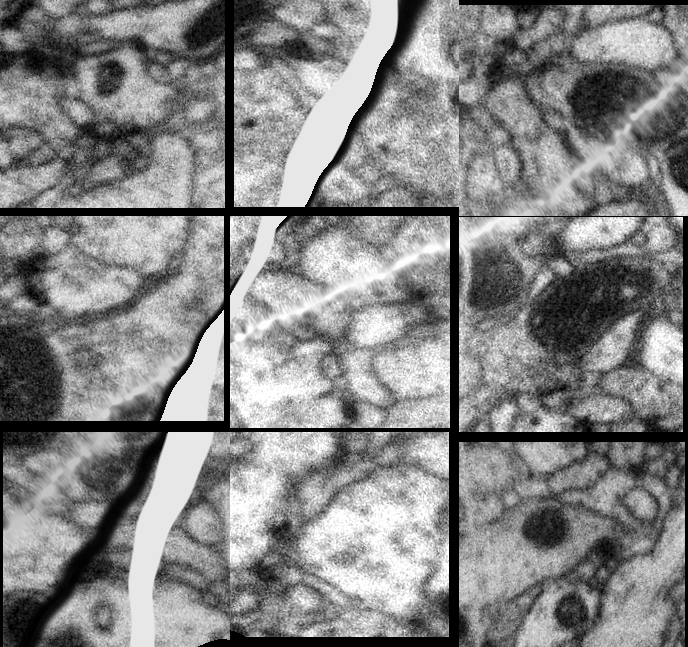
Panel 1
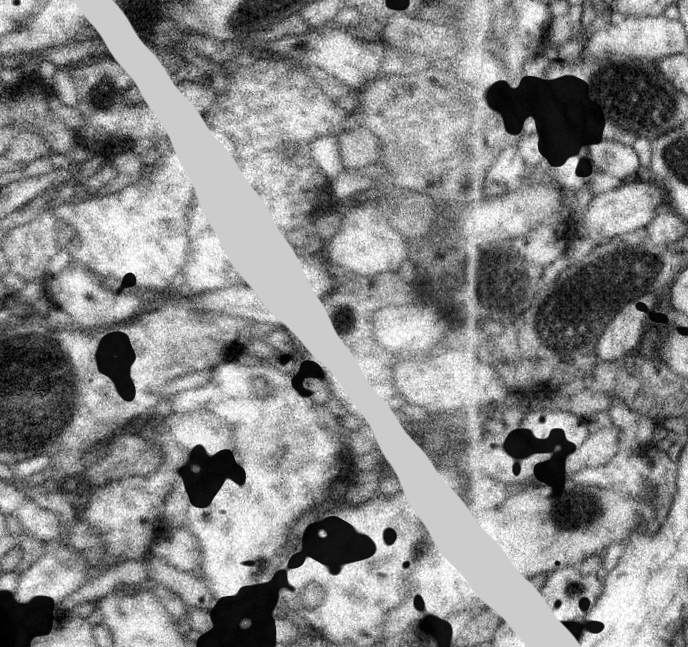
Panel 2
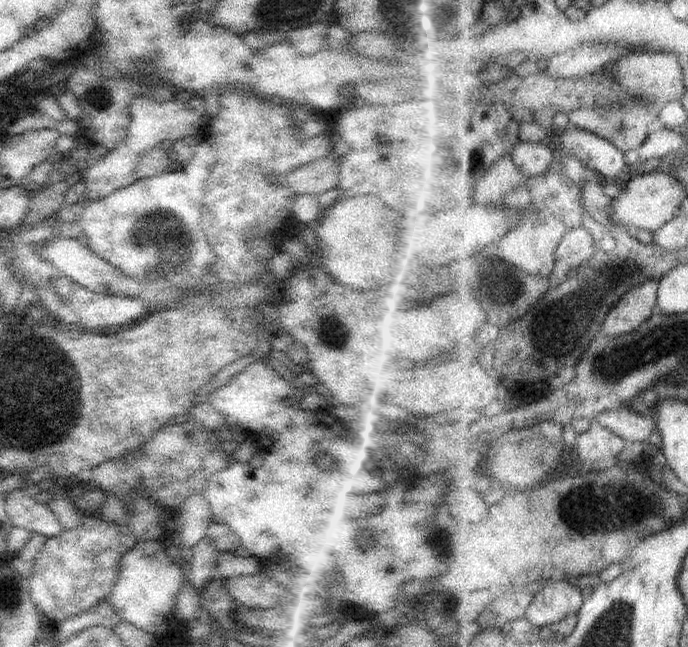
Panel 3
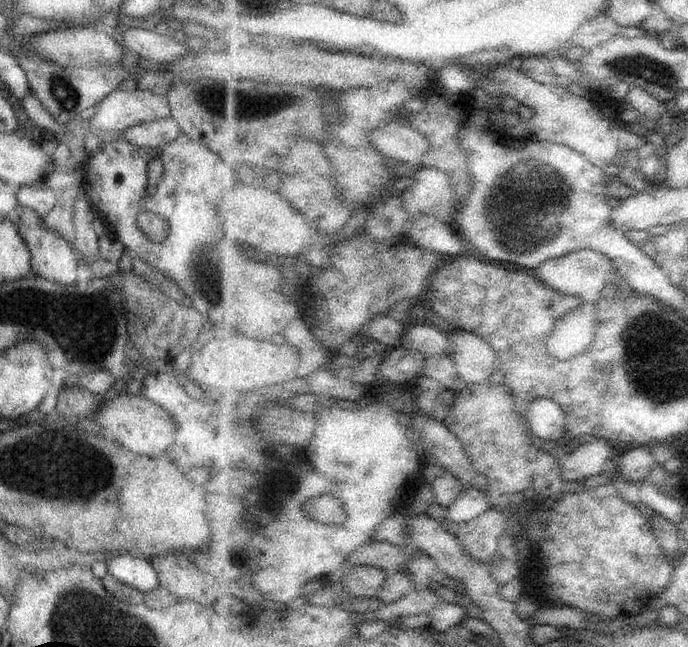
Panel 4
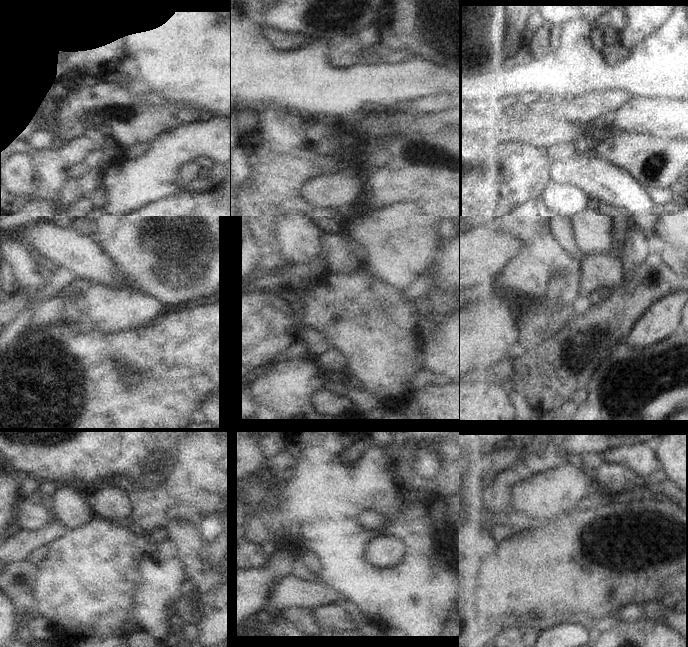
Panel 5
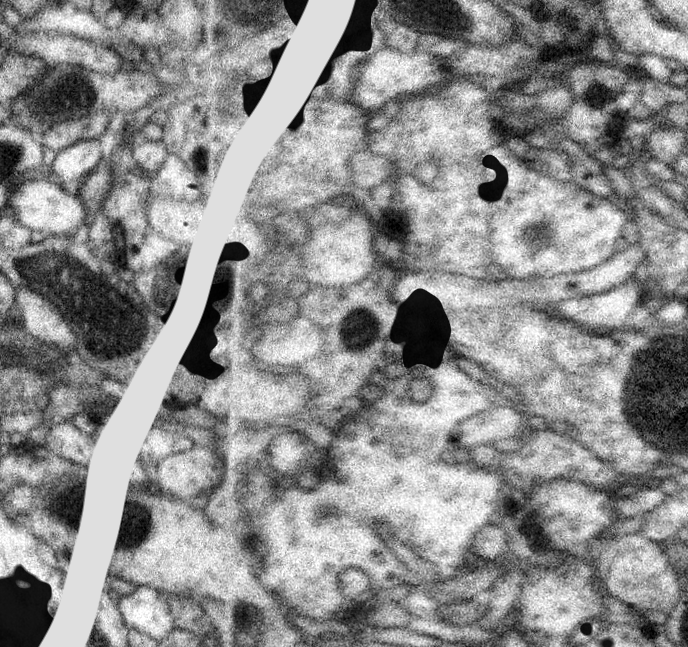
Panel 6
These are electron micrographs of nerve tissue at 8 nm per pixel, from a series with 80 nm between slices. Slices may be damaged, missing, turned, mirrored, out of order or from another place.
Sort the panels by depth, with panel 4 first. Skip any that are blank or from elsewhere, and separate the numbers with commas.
4, 5, 3, 6, 2, 1

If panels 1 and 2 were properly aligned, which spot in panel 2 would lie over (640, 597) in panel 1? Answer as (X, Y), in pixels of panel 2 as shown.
(648, 583)

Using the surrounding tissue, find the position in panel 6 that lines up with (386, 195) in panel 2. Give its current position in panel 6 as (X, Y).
(327, 212)

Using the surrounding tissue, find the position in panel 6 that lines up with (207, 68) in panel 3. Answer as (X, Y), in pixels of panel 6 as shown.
(496, 69)

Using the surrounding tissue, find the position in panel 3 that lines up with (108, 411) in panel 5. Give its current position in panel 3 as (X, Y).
(100, 412)

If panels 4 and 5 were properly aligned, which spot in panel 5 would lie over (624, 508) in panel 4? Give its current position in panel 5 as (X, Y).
(73, 547)

